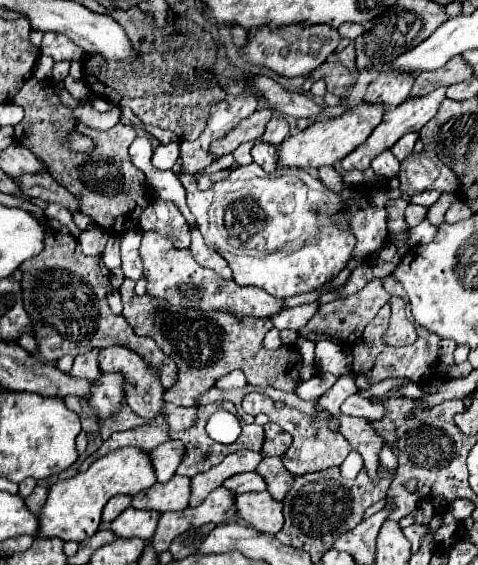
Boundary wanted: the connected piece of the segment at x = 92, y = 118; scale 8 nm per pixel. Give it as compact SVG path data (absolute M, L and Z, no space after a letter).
M81 103L77 109L73 109L73 113L75 113L85 125L89 125L89 127L93 127L93 129L111 129L111 127L115 127L115 125L119 123L119 119L121 119L119 107L113 107L113 109L107 111L107 113L99 113L99 111L95 111L93 105L89 105L89 103Z

